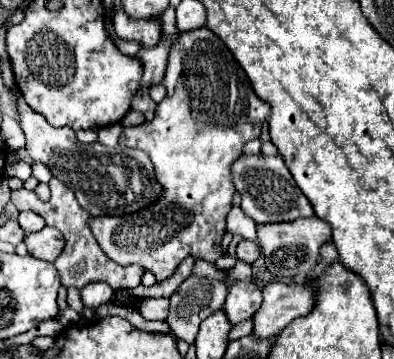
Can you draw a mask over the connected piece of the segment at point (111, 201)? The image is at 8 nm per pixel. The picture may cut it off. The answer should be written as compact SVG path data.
M18 94L16 98L20 128L26 136L26 152L32 162L42 162L50 168L52 176L64 180L74 190L78 204L90 216L122 216L150 206L162 192L162 186L154 180L152 162L142 150L132 148L108 148L98 142L80 144L72 128L56 128L44 120L38 112L28 108L26 100Z

